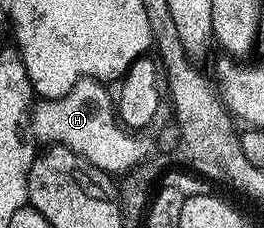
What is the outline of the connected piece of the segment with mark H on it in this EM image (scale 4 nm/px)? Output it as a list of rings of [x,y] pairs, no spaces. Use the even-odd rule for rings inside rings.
[[[81,77],[68,95],[54,101],[39,100],[32,109],[32,129],[46,143],[63,145],[76,151],[85,161],[111,175],[125,175],[151,156],[152,149],[142,137],[125,133],[114,114],[116,101],[103,82],[93,77]],[[39,104],[39,105],[38,105]],[[118,173],[118,174],[117,174]]]

